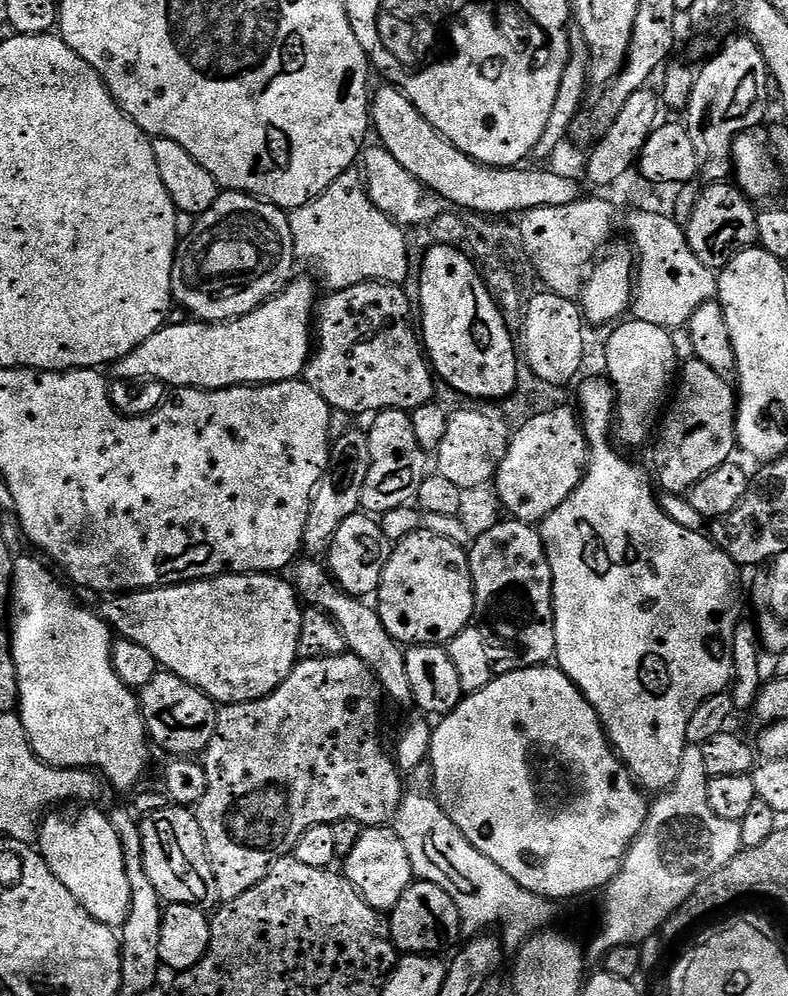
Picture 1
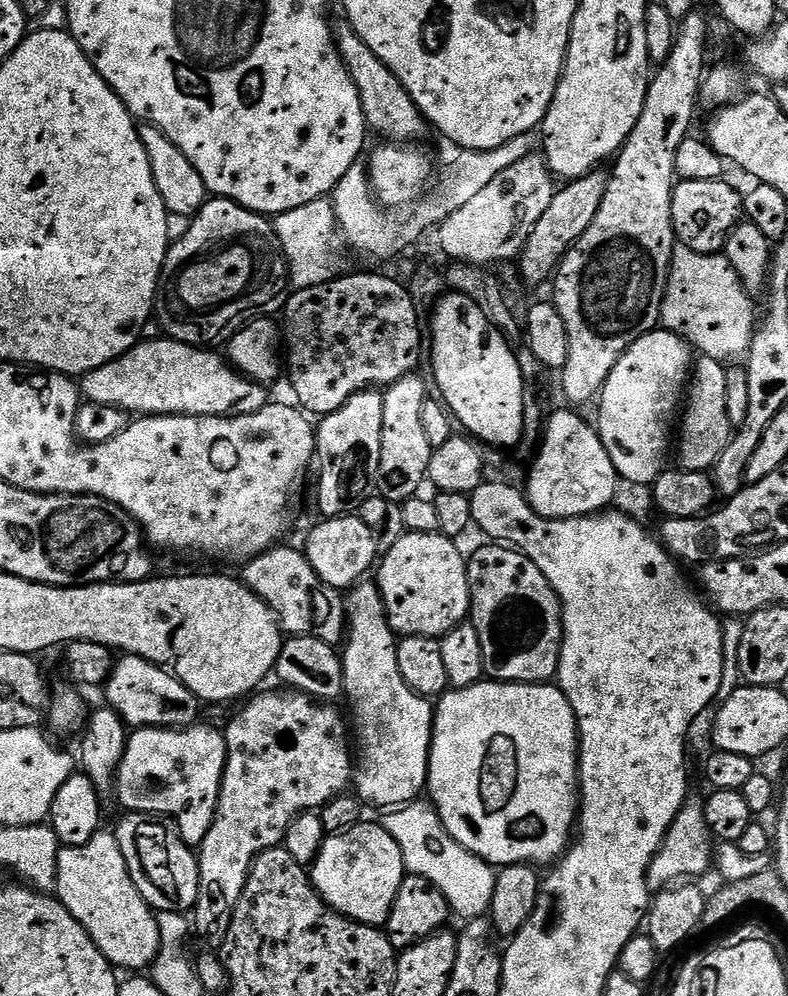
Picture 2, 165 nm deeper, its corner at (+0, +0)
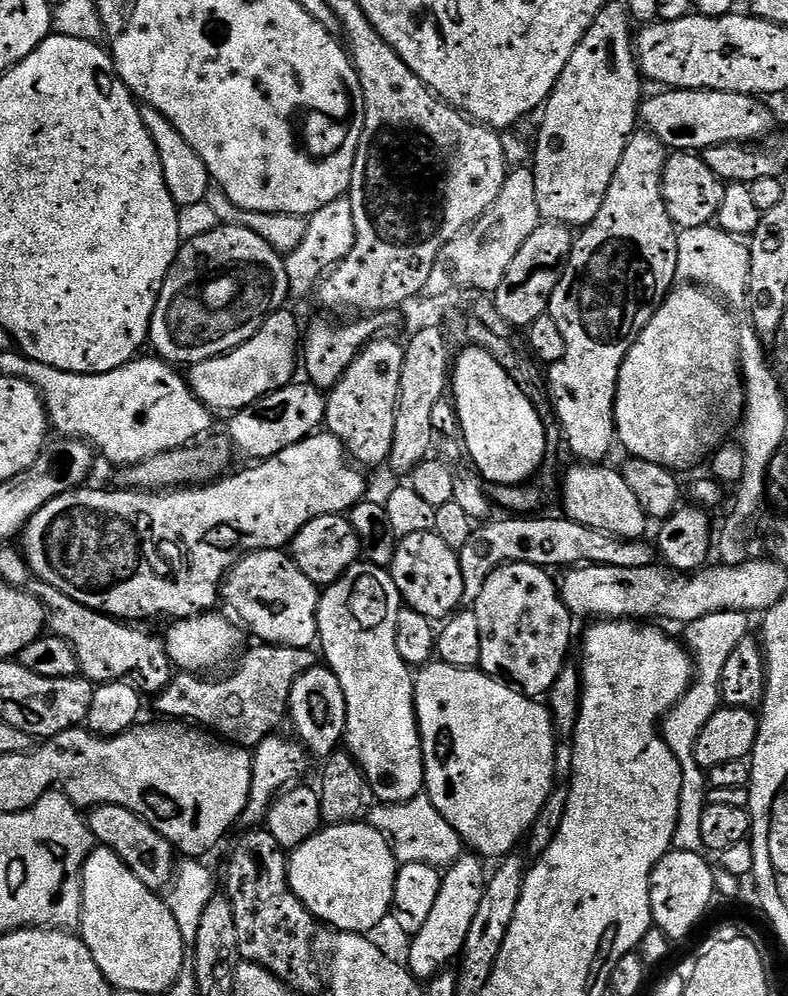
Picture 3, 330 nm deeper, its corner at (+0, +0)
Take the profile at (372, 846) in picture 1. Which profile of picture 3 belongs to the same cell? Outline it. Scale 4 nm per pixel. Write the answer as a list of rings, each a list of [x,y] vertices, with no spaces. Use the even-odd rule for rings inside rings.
[[[351,822],[321,827],[320,831],[291,849],[287,857],[286,873],[292,892],[319,923],[321,920],[324,926],[338,932],[368,934],[371,933],[371,928],[376,928],[383,922],[384,915],[389,915],[398,860],[394,855],[393,845],[391,848],[384,841],[386,836],[383,831],[367,823],[366,825],[360,823]]]

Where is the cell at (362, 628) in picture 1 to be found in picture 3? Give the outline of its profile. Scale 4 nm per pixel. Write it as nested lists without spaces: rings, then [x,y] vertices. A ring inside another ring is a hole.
[[[269,550],[241,556],[222,581],[222,596],[224,592],[225,602],[232,607],[231,615],[260,639],[257,641],[268,646],[313,643],[317,639],[314,619],[318,601],[317,585],[307,580],[286,556],[284,561],[283,555],[283,551]]]

